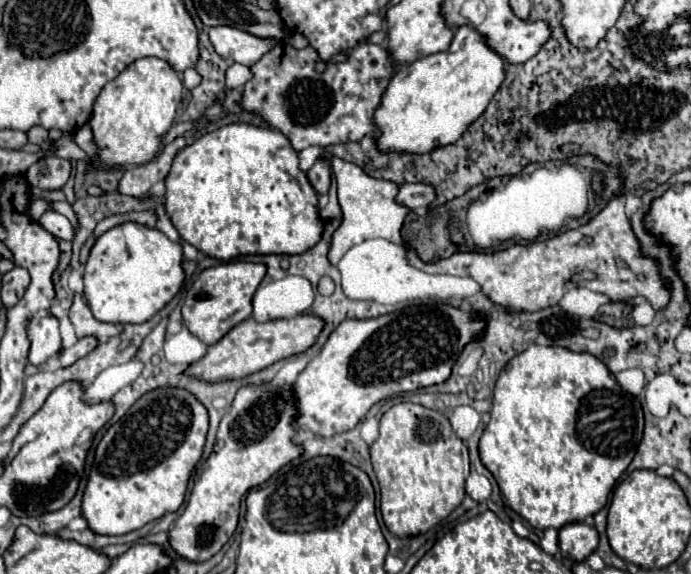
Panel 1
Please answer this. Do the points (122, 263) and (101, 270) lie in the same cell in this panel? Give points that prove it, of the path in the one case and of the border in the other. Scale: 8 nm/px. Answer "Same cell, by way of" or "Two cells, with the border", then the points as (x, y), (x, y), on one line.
Same cell, by way of (112, 261)

